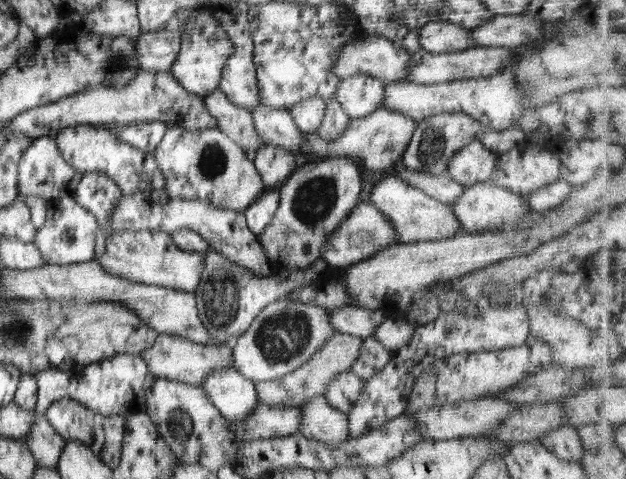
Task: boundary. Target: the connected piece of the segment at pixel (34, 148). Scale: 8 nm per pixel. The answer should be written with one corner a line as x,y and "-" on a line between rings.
54,137
36,138
18,161
18,191
21,197
39,196
51,204
54,199
72,197
75,201
76,190
83,174
76,171
61,155

